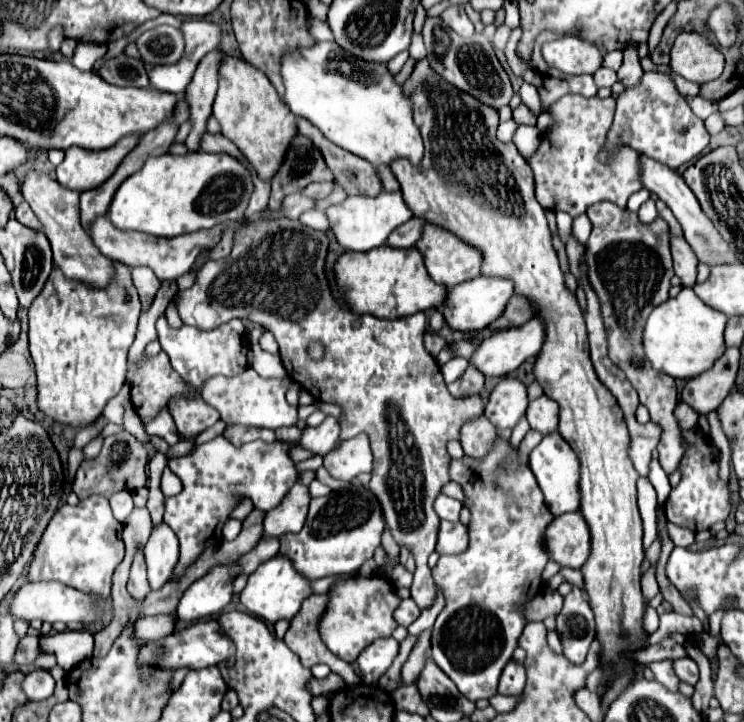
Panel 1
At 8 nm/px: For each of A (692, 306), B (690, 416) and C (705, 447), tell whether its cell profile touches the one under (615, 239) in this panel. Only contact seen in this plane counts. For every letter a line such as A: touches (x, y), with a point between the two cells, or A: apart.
A: touches (643, 345)
B: touches (676, 418)
C: touches (683, 446)

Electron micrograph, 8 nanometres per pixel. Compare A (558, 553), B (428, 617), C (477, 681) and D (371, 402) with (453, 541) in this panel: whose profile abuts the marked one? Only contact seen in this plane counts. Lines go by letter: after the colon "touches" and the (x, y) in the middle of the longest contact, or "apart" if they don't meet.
A: apart
B: apart
C: touches (464, 550)
D: touches (436, 535)

